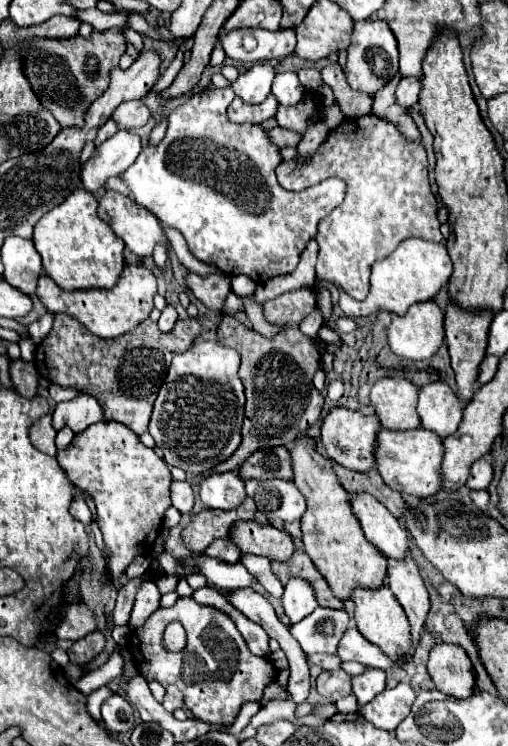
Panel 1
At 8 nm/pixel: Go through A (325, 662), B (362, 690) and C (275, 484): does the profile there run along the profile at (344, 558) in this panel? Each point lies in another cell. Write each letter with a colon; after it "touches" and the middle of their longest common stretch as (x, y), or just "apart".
A: apart
B: apart
C: touches (303, 495)

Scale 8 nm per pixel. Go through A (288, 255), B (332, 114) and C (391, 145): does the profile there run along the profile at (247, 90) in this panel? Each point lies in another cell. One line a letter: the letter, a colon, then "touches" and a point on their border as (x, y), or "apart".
A: touches (232, 90)
B: apart
C: apart

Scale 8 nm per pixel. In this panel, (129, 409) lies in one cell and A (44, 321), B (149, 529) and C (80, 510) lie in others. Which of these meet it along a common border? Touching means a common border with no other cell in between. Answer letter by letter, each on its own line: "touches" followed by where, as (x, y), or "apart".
A: touches (49, 332)
B: touches (124, 425)
C: apart

